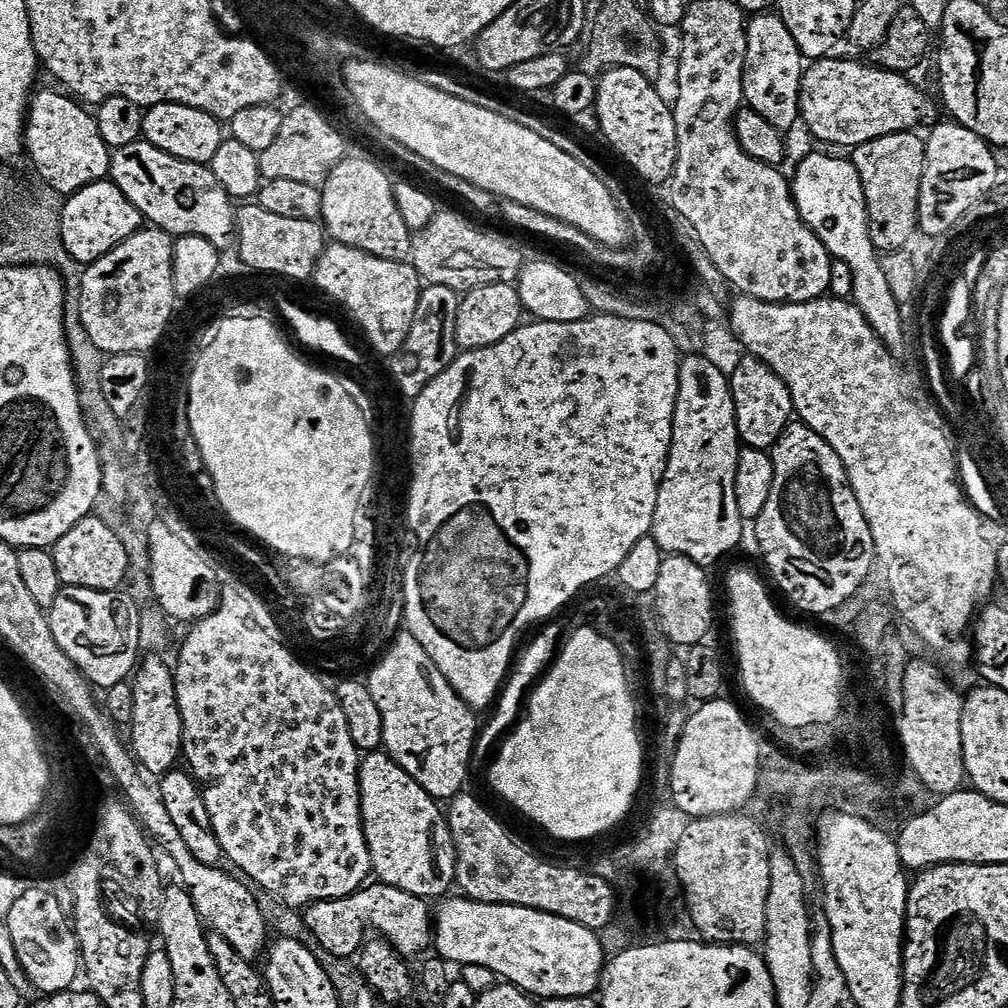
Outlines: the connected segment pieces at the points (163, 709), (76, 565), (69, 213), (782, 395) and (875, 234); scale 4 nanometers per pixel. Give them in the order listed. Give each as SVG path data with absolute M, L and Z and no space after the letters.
M148 654L137 663L134 669L134 675L130 683L134 690L134 714L130 731L132 731L132 740L130 736L130 747L132 754L136 758L136 763L149 777L159 778L165 772L173 771L177 767L176 763L181 763L182 753L184 751L184 731L182 730L182 710L178 710L178 690L176 689L176 673L173 665L163 660L163 655Z
M93 514L85 517L84 520L79 520L70 531L62 534L62 538L51 549L54 562L58 566L61 585L73 588L93 588L99 592L115 592L123 585L127 566L126 549L118 540L113 525L99 520L98 516Z
M101 178L92 184L84 185L83 188L65 199L61 216L62 242L74 259L87 266L93 264L99 256L105 256L107 252L114 250L114 246L126 242L126 238L130 238L134 233L140 231L144 223L144 216L139 212L138 207L134 206L129 198L126 198L122 190L111 179Z
M744 355L738 368L730 375L736 425L741 441L749 448L771 450L782 430L793 419L794 409L790 390L770 366L766 366L753 356Z
M915 131L895 132L882 138L874 138L851 149L850 159L862 178L862 190L866 190L866 210L870 238L881 253L896 253L907 249L912 235L917 235L918 198L922 190L922 174L926 162L926 140Z

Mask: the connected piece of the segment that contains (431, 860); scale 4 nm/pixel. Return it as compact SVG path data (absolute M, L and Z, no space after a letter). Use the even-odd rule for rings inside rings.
M387 751L370 752L361 759L360 813L372 871L379 883L425 898L444 898L453 891L456 847L445 809Z

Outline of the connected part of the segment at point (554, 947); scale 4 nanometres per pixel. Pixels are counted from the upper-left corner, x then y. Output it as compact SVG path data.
M448 898L434 912L434 948L438 956L452 966L474 964L494 970L504 982L513 984L533 998L578 998L592 996L599 989L606 967L606 955L593 929L573 920L539 912L533 908L509 904L483 904L477 900Z

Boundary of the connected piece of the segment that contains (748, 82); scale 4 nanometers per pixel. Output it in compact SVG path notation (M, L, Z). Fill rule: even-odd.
M755 13L747 21L746 60L743 64L745 105L780 133L789 133L788 130L800 120L800 86L804 70L804 57L779 13Z

